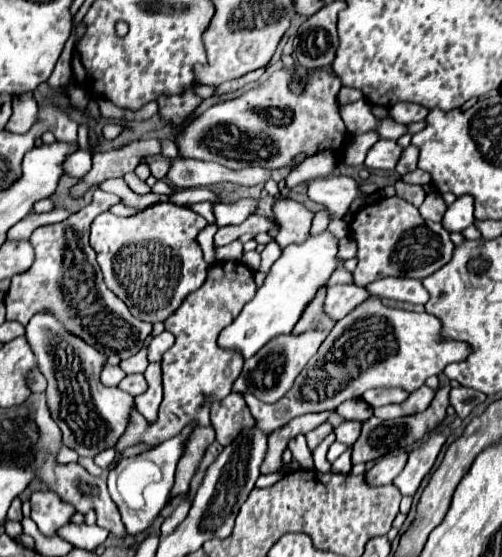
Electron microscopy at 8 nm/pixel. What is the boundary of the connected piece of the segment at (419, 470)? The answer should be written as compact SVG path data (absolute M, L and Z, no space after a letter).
M434 433L434 435L428 437L428 441L424 445L416 447L410 453L404 471L394 479L394 485L400 489L402 495L414 495L416 493L416 489L420 487L424 475L432 469L444 441L446 441L446 435Z

